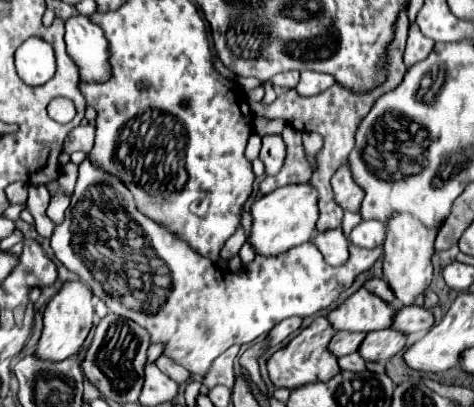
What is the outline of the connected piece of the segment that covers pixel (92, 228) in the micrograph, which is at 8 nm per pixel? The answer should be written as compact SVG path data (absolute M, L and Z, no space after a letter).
M89 160L79 166L79 180L73 190L71 206L65 212L65 220L55 228L51 236L51 248L55 256L71 272L75 272L79 280L85 282L93 294L109 306L113 314L135 320L151 334L151 342L165 342L163 354L199 376L203 376L211 362L229 346L241 346L259 336L267 336L267 332L285 318L307 318L327 308L339 298L343 290L353 284L361 272L369 270L381 256L381 248L363 250L359 246L353 246L353 256L347 260L347 264L329 266L319 250L307 242L295 250L291 248L291 252L285 252L285 256L257 254L249 264L249 270L219 270L217 264L201 258L187 242L179 240L157 222L139 214L131 192L127 192L127 188L113 176L105 176L105 172L93 168Z

